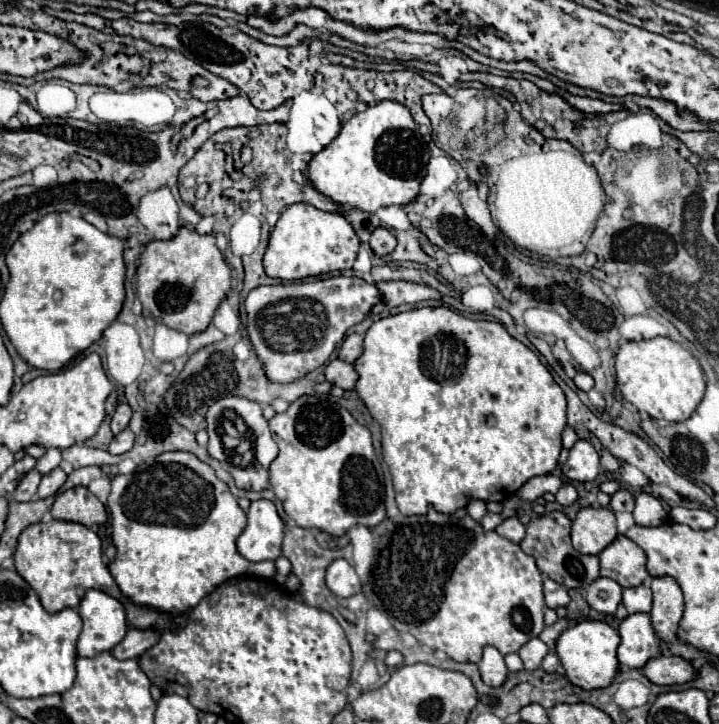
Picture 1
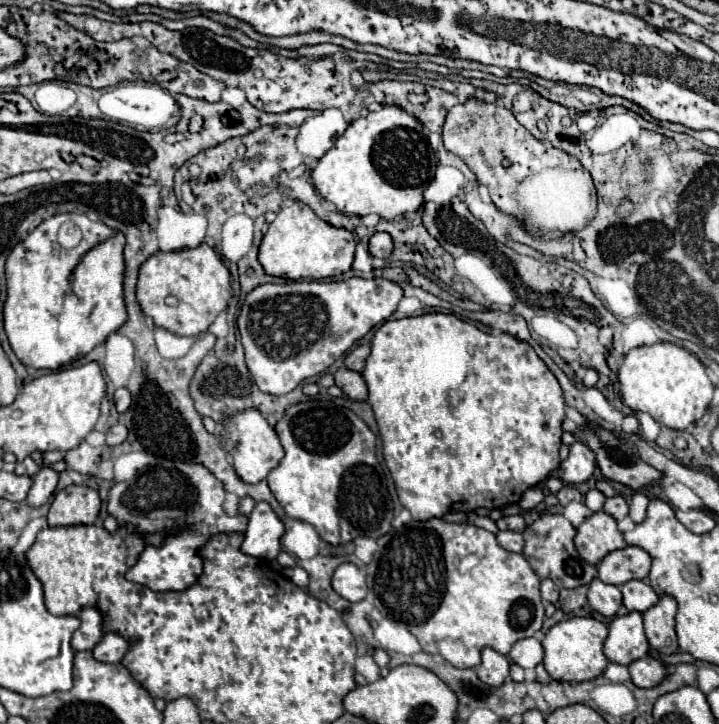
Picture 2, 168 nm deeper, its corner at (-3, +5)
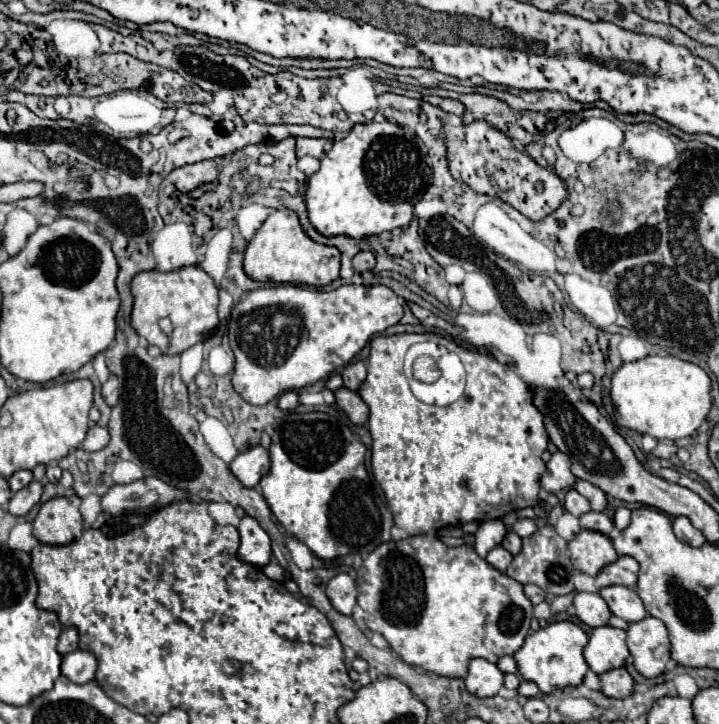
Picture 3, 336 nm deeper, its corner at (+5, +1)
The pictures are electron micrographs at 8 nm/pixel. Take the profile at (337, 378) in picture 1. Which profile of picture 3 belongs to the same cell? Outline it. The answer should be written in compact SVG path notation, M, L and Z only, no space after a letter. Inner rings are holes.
M346 386L338 388L334 392L336 396L336 404L344 410L344 414L354 422L354 424L364 424L368 420L368 406L366 402L360 398L358 392L348 390Z

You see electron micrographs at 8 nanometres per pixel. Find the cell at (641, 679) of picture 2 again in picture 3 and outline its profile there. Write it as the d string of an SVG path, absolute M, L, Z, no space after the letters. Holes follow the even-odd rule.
M616 668L616 670L608 670L600 676L604 688L602 692L610 698L628 698L634 692L634 678L628 674L626 668Z

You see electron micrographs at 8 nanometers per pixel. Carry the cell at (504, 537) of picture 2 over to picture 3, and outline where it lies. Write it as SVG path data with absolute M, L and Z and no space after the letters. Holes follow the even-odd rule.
M496 546L496 548L492 548L488 552L486 560L488 560L488 564L492 564L494 568L498 568L498 570L504 572L508 568L508 564L512 562L512 554L508 554L508 550L504 550L502 546Z

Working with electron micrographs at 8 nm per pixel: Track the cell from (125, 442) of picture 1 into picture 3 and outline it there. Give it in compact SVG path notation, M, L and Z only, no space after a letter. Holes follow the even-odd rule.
M92 424L84 442L82 442L82 448L88 450L88 452L96 452L96 450L102 450L104 446L108 446L108 442L110 442L108 430L98 426L98 424Z

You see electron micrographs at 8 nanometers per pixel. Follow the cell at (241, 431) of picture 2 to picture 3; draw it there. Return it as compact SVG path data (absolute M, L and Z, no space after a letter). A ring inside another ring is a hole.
M248 446L230 462L232 474L248 488L256 486L260 478L270 470L270 454L264 446Z

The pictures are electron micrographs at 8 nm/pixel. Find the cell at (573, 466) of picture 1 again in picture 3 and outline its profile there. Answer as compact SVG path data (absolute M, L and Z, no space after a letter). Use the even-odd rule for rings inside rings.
M554 452L550 462L546 464L546 472L542 476L542 488L546 492L568 490L576 484L576 476L572 474L572 462L564 452Z

